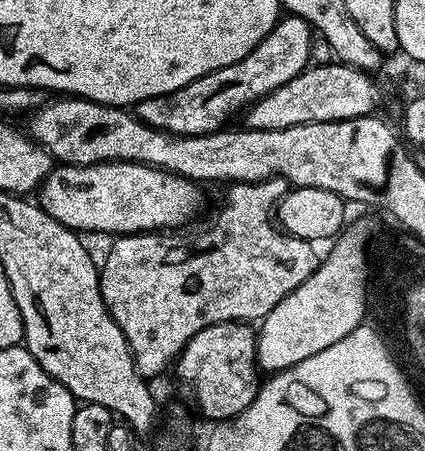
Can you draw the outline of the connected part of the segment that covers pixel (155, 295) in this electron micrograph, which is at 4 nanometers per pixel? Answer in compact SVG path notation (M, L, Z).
M271 177L265 181L232 183L227 186L228 194L224 197L224 206L201 229L189 228L187 231L125 233L113 240L116 242L109 247L108 254L105 255L104 261L102 257L102 264L99 266L100 290L102 291L104 306L110 311L114 323L118 323L118 327L122 327L122 335L126 335L126 343L130 347L136 370L141 377L153 379L152 377L158 376L167 365L169 368L179 357L181 351L184 350L184 344L194 335L198 335L198 331L202 331L202 327L210 327L214 323L226 323L227 321L242 321L245 323L263 321L266 315L270 315L270 311L274 311L274 307L278 307L278 303L282 303L282 299L286 299L286 295L290 295L290 291L294 291L294 287L302 287L302 283L306 283L306 279L310 279L310 275L316 270L318 264L318 253L316 257L317 246L306 239L298 239L294 235L285 233L274 220L274 210L279 205L280 200L288 194L289 188L288 181L284 177Z

